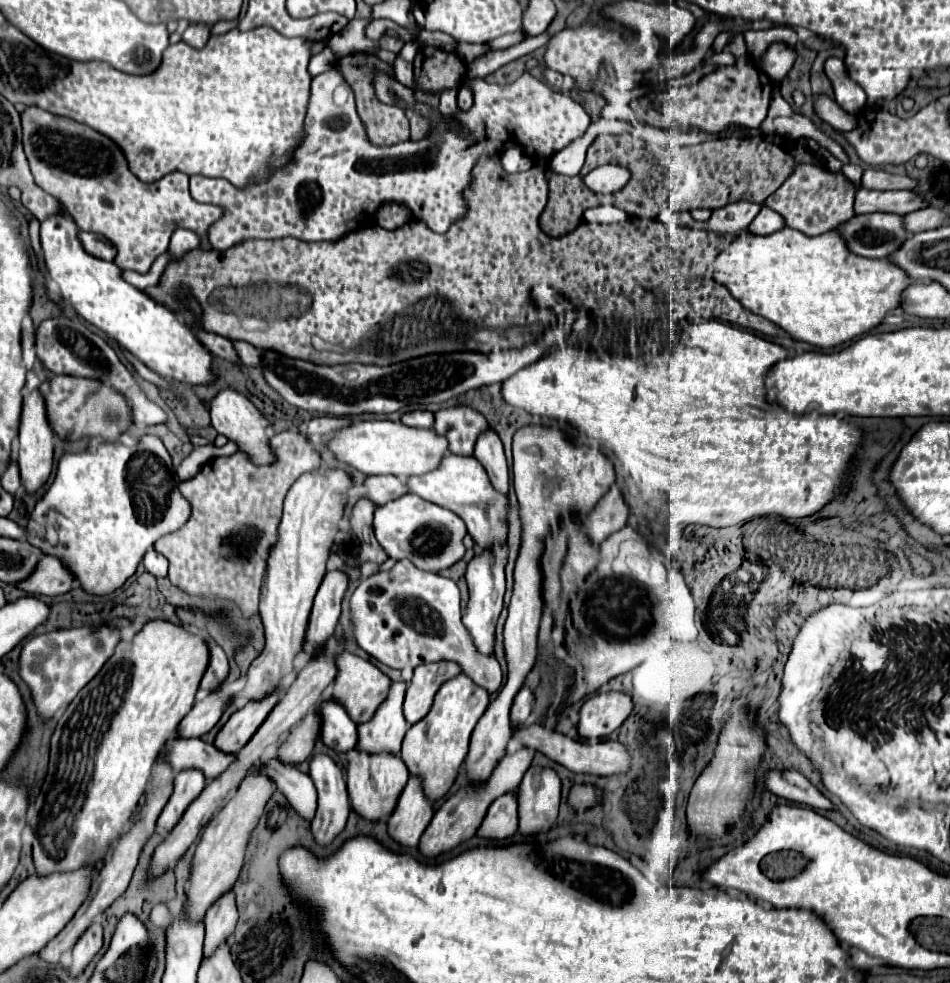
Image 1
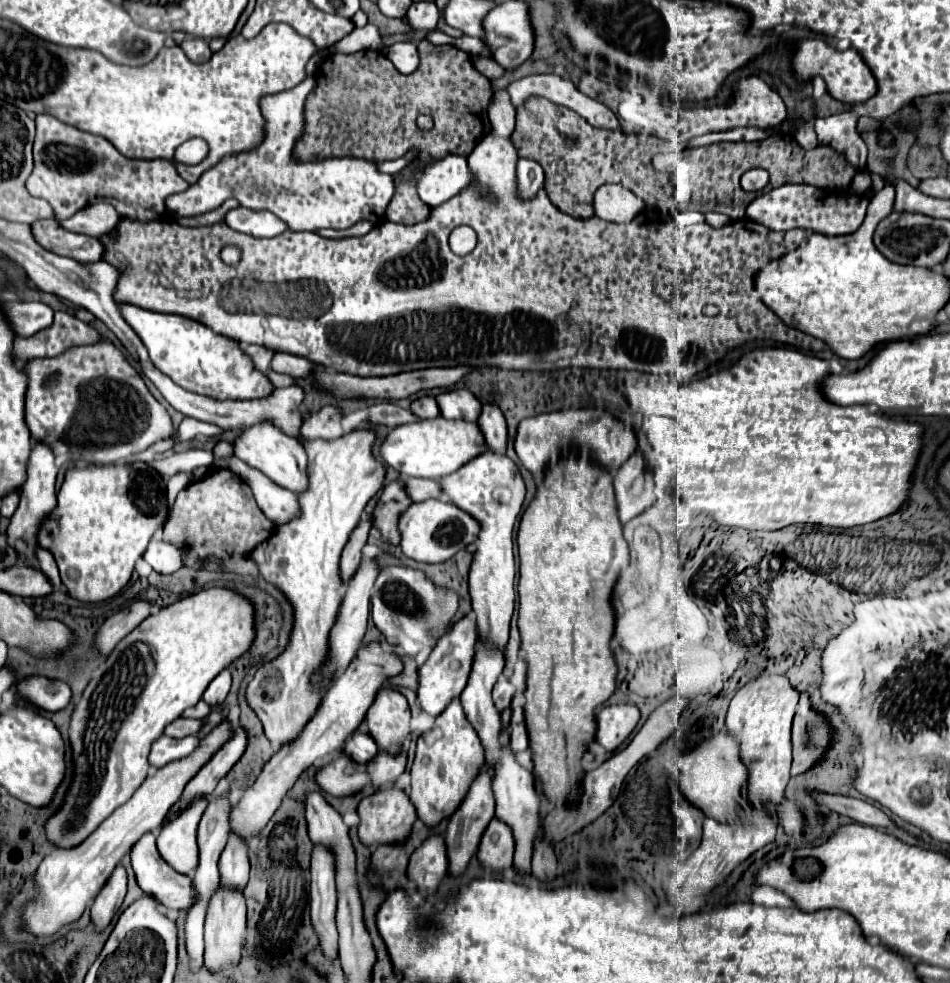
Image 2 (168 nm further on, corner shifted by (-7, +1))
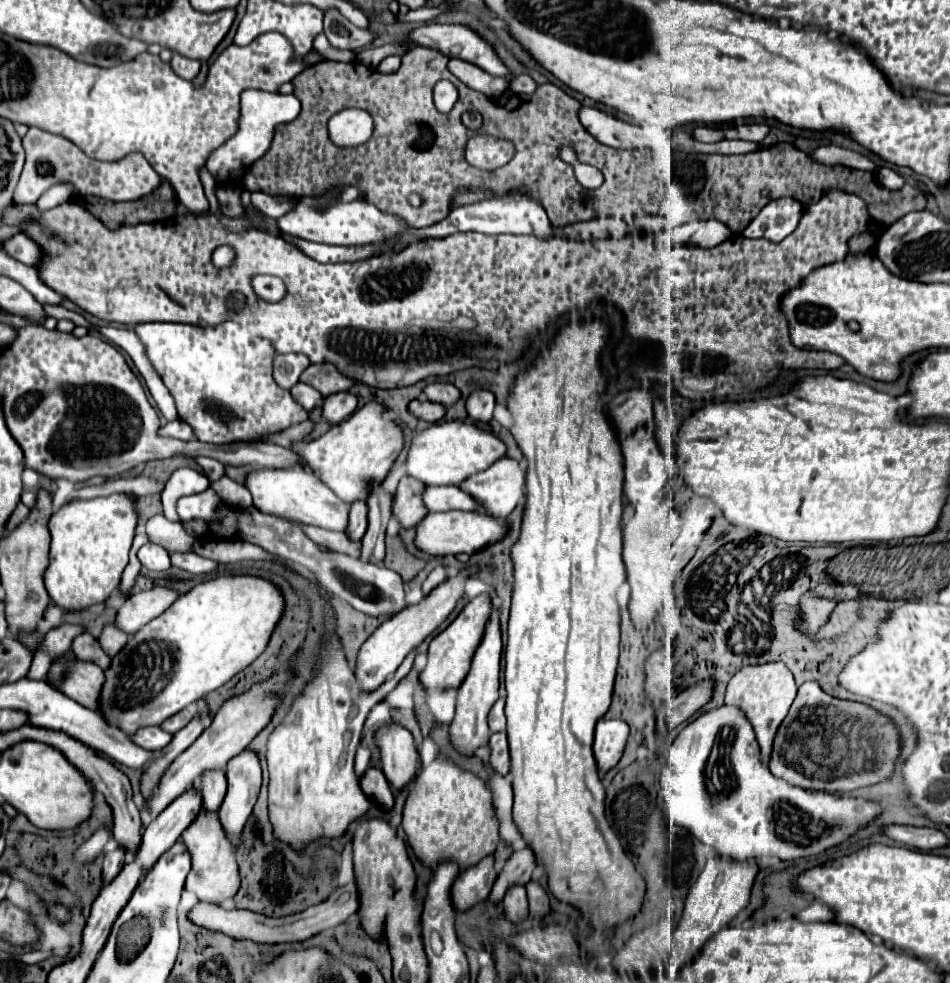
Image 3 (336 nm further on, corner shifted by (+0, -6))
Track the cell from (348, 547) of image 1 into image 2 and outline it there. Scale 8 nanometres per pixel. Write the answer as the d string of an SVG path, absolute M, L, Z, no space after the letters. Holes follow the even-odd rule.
M397 478L395 482L387 484L381 492L381 498L373 512L373 524L379 528L379 532L391 542L399 544L401 532L399 532L399 518L401 512L405 512L411 506L411 498L405 492L403 478Z

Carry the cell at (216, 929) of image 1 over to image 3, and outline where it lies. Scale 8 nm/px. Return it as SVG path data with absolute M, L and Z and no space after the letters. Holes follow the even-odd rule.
M242 751L228 761L228 793L218 811L218 819L224 827L228 841L234 845L234 851L240 845L240 837L252 807L258 799L262 785L262 769L254 751Z

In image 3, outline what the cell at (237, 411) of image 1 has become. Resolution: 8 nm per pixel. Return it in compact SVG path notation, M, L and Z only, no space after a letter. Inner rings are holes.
M290 465L282 469L254 469L246 475L246 487L252 493L254 507L266 513L284 515L288 519L296 519L308 525L318 525L330 531L344 531L348 525L350 507L344 505L332 491L302 465Z

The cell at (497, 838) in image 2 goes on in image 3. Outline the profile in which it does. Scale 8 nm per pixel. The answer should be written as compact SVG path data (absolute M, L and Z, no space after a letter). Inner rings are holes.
M488 855L480 863L464 869L452 885L452 903L456 909L468 909L470 905L486 899L496 877L498 873L494 869L494 855Z

